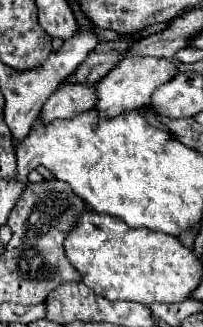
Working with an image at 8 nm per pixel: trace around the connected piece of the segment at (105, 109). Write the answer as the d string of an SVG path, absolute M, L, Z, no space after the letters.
M124 57L104 79L98 81L98 103L96 109L104 113L104 117L118 117L126 111L140 109L150 105L152 93L164 85L166 81L174 79L178 73L178 59L162 59L162 57Z

